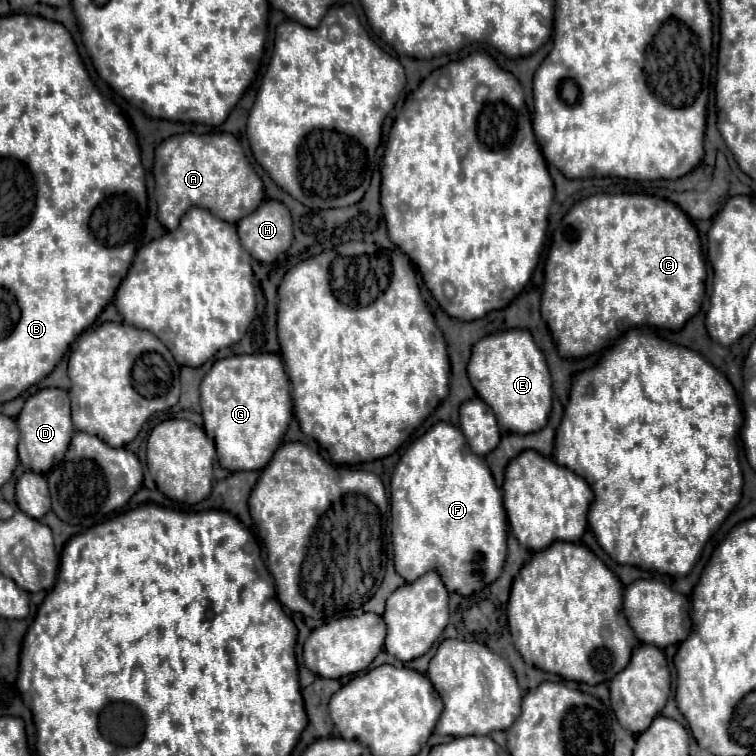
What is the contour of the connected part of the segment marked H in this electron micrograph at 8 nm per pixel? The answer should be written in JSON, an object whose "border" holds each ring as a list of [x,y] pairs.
{"border":[[[266,199],[252,215],[240,219],[238,237],[256,261],[270,263],[292,243],[290,211],[284,203]]]}

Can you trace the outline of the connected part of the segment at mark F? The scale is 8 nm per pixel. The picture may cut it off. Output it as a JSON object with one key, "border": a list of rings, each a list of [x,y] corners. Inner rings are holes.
{"border":[[[444,421],[436,423],[404,451],[390,479],[390,513],[394,563],[404,581],[412,583],[420,575],[436,571],[448,591],[470,595],[500,577],[506,559],[506,511],[502,495],[486,461],[470,451],[462,431],[454,425]]]}

